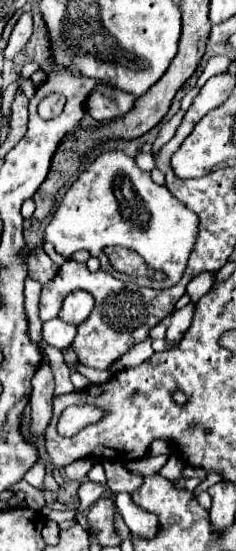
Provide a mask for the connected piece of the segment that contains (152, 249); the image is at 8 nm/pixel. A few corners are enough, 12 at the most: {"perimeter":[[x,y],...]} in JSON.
{"perimeter":[[121,151],[69,187],[45,239],[85,249],[119,281],[103,247],[137,251],[173,287],[197,217]]}

